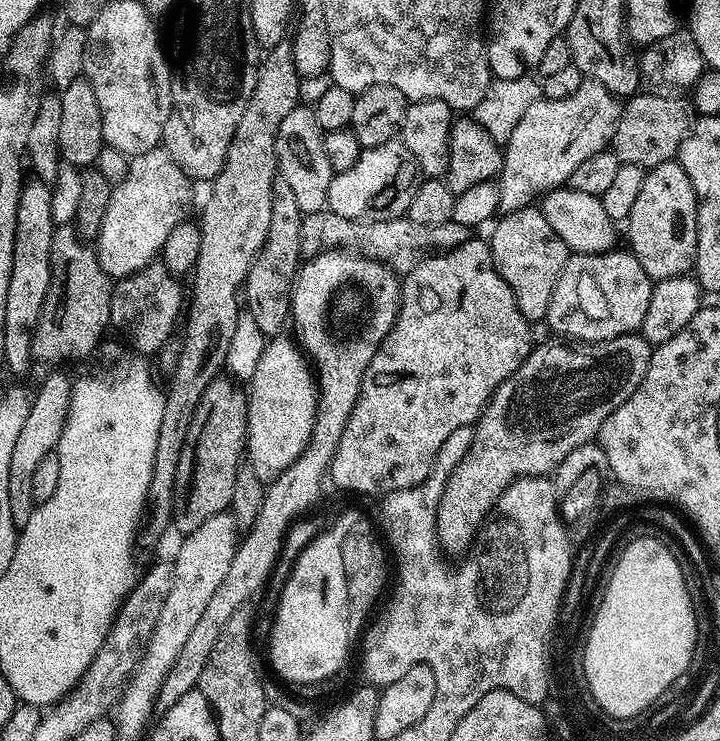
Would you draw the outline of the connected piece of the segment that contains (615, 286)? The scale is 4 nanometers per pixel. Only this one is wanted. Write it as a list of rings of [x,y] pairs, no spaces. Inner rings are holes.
[[[631,250],[616,251],[569,255],[554,286],[546,317],[553,333],[561,332],[561,337],[572,342],[595,342],[627,336],[642,326],[654,281],[642,270],[642,262]]]

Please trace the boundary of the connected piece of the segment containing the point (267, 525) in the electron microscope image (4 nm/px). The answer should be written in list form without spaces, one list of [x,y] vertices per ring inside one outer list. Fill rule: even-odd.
[[[355,250],[318,252],[301,263],[300,271],[292,281],[290,328],[296,331],[295,343],[314,369],[318,395],[312,433],[300,457],[267,485],[256,521],[237,543],[228,573],[215,588],[194,630],[190,630],[182,651],[178,653],[178,658],[174,658],[174,666],[170,666],[166,678],[162,678],[154,707],[157,713],[170,710],[182,694],[193,691],[199,685],[206,658],[210,658],[210,650],[214,650],[214,642],[218,642],[218,634],[222,634],[226,622],[234,618],[234,610],[245,607],[248,599],[267,585],[289,526],[305,515],[311,509],[308,507],[319,498],[320,487],[324,480],[326,484],[332,459],[338,450],[342,430],[346,430],[346,422],[358,402],[366,366],[370,366],[370,358],[374,358],[378,346],[382,346],[396,321],[401,287],[397,273],[387,264],[373,260],[371,256],[362,256]]]

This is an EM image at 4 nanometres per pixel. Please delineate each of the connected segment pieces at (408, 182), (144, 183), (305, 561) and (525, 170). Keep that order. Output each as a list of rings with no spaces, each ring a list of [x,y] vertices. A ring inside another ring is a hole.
[[[399,139],[382,146],[365,148],[361,151],[358,162],[350,166],[350,170],[342,170],[333,175],[328,191],[327,211],[347,220],[391,220],[394,216],[407,213],[417,183],[418,169],[414,158]]]
[[[162,146],[131,157],[126,182],[113,187],[100,235],[94,240],[104,273],[117,282],[151,265],[161,255],[171,231],[186,220],[192,204],[192,187],[193,181]]]
[[[342,513],[333,528],[331,525],[320,532],[318,538],[314,538],[314,542],[310,542],[310,546],[298,554],[298,562],[294,562],[288,581],[274,605],[276,616],[272,620],[272,634],[267,641],[268,652],[272,655],[273,670],[281,677],[276,676],[281,681],[289,680],[289,685],[317,683],[335,677],[335,672],[343,666],[348,656],[348,643],[354,636],[354,629],[350,626],[350,601],[347,597],[346,573],[342,568],[342,542],[357,523],[355,520],[354,513]]]
[[[585,77],[575,93],[568,98],[546,99],[542,96],[536,100],[526,113],[522,114],[521,121],[514,126],[513,133],[503,147],[503,168],[498,177],[500,212],[513,212],[529,207],[542,193],[563,187],[575,167],[579,167],[579,163],[605,151],[617,130],[621,107],[619,99],[612,92],[606,90],[600,82],[588,77]]]

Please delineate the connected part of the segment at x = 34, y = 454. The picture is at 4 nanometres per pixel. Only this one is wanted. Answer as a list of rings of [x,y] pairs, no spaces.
[[[52,372],[40,384],[40,389],[32,396],[30,414],[26,414],[26,423],[18,433],[14,450],[10,457],[10,482],[8,497],[10,498],[10,514],[14,518],[17,529],[24,528],[30,518],[32,509],[36,507],[34,490],[30,490],[30,482],[42,458],[55,453],[58,442],[62,438],[62,430],[66,426],[66,418],[70,410],[73,381],[68,380],[64,372]]]

